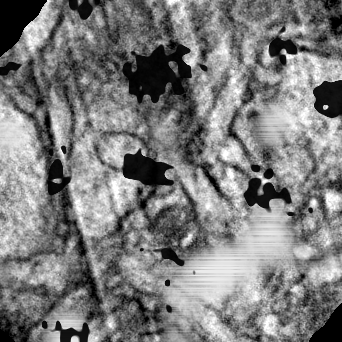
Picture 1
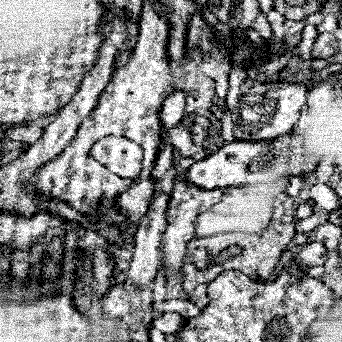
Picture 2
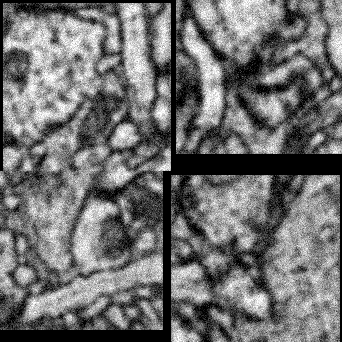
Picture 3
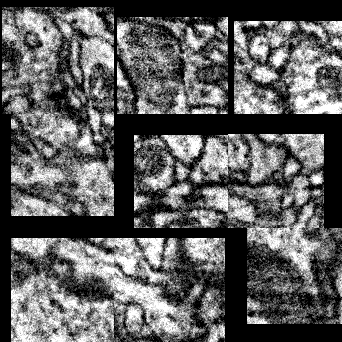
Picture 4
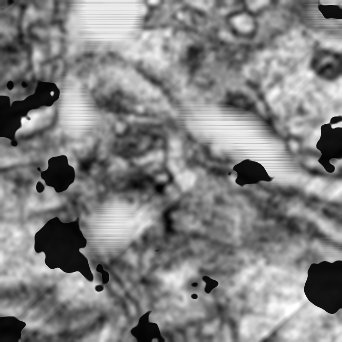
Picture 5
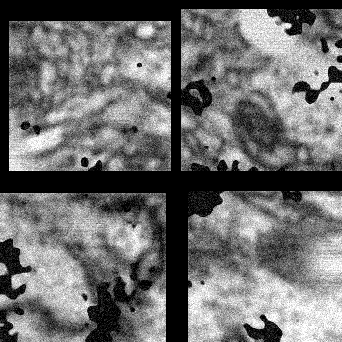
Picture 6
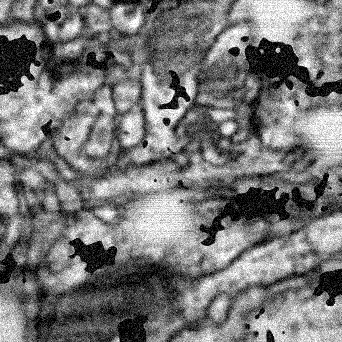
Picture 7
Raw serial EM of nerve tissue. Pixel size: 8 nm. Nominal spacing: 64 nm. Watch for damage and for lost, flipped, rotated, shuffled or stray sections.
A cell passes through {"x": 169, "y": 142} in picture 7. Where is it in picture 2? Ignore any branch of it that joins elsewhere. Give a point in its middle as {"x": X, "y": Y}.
{"x": 187, "y": 199}

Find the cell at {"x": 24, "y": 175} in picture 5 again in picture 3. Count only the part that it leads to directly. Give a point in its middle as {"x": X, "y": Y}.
{"x": 225, "y": 319}

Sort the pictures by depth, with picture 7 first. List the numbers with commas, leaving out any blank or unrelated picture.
7, 4, 2, 1, 3, 5, 6

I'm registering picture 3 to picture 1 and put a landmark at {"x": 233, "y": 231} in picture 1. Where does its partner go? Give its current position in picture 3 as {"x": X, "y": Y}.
{"x": 84, "y": 198}

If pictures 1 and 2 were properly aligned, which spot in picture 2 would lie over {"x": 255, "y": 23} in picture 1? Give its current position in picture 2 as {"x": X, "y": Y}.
{"x": 141, "y": 338}

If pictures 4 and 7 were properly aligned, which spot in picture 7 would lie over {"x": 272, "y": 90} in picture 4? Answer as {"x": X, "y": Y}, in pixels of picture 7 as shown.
{"x": 61, "y": 65}

